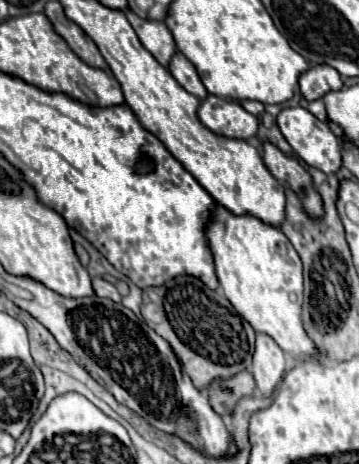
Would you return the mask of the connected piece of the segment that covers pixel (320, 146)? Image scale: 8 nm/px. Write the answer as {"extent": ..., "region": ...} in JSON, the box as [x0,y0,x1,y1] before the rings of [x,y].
{"extent":[276,107,342,173],"region":[[[302,107],[282,109],[276,121],[278,121],[278,127],[280,127],[282,135],[290,143],[290,147],[298,153],[298,157],[306,165],[316,167],[324,173],[338,173],[340,171],[340,167],[342,167],[342,145],[340,145],[338,137],[332,133],[332,129],[326,123],[318,121],[310,111],[302,109]]]}

